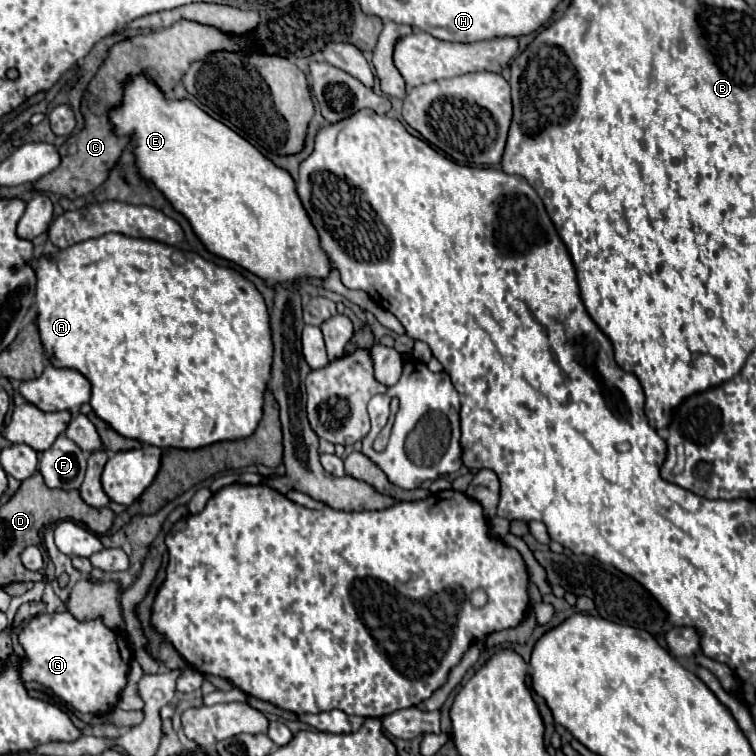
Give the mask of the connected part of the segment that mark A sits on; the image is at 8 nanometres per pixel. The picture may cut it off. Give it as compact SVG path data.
M105 234L101 238L91 238L73 244L53 256L41 256L37 260L31 260L29 266L37 276L35 308L37 308L37 330L41 334L43 350L55 368L73 368L91 382L93 412L125 438L135 438L139 442L147 442L159 448L187 448L187 450L209 446L219 440L247 438L249 434L253 434L253 430L261 420L265 382L271 374L273 344L269 330L269 314L263 296L249 280L245 280L231 268L215 266L213 262L203 260L195 252L187 252L185 264L175 264L171 260L171 254L173 248L161 242L127 238L123 234Z

